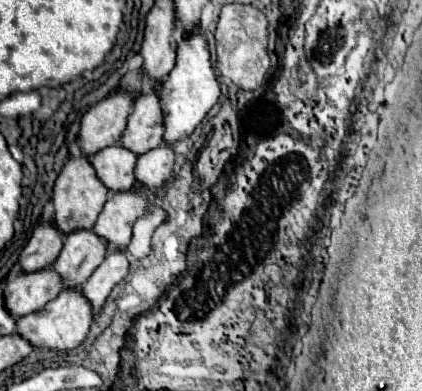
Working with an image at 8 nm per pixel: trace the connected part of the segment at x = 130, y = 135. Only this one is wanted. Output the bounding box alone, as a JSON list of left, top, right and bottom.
[120,84,164,156]

